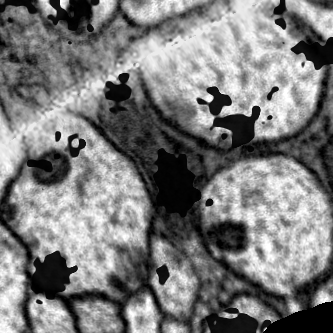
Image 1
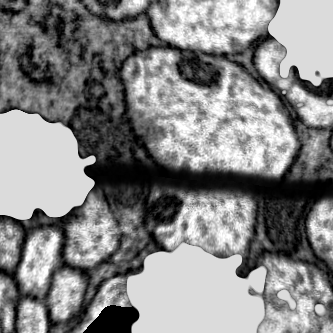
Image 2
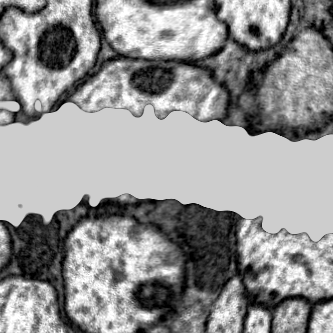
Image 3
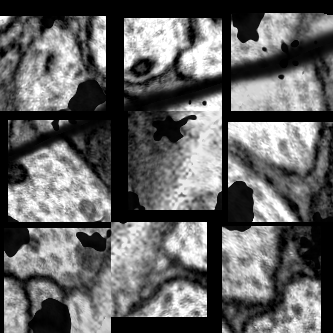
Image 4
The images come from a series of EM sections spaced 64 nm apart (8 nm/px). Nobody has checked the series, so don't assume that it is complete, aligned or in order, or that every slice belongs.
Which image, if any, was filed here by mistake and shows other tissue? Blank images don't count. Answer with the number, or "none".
none

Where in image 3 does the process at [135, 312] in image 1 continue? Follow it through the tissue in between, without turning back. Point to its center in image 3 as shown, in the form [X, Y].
[256, 330]

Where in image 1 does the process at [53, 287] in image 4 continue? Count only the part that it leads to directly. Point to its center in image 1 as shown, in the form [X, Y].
[99, 319]

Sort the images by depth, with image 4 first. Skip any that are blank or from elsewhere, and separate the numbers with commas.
4, 3, 2, 1

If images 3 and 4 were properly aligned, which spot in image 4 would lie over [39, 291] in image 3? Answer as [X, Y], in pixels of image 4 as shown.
[310, 295]

